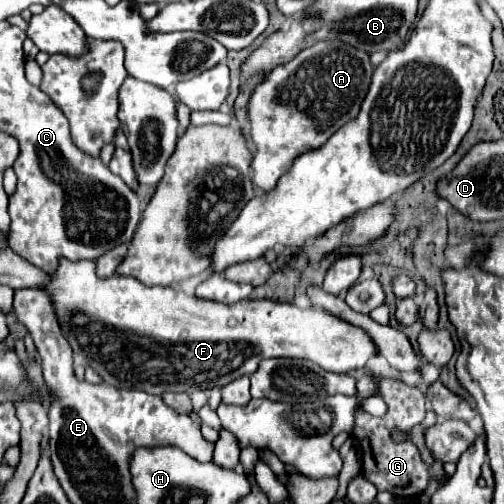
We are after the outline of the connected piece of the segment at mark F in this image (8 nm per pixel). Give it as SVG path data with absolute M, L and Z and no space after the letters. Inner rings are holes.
M63 260L59 270L57 270L57 274L51 276L49 284L43 290L49 294L49 298L55 304L55 312L57 312L63 336L67 338L69 346L73 348L73 352L77 356L83 356L87 360L87 364L99 372L99 376L103 378L105 384L111 384L115 388L125 388L125 390L143 390L147 394L159 394L161 396L167 390L171 390L171 392L187 392L189 394L193 390L221 388L221 386L227 386L229 382L233 382L235 378L253 374L259 368L259 362L267 360L267 358L303 358L303 360L317 362L319 366L323 366L329 372L351 372L351 370L363 368L365 362L369 360L369 356L375 354L375 344L365 334L365 330L361 330L357 326L351 326L351 324L343 322L341 318L337 318L333 314L327 314L325 310L315 310L315 308L303 308L301 310L295 304L281 304L281 302L267 302L267 300L259 300L259 302L241 300L241 302L235 302L231 306L223 304L223 302L201 300L201 298L195 296L195 288L201 283L201 279L207 279L208 277L209 273L206 272L204 275L199 274L171 286L153 286L153 288L149 288L149 286L143 286L141 282L137 282L131 276L129 278L125 278L125 276L111 276L107 280L101 280L95 274L95 264L93 262L69 262L69 260Z

